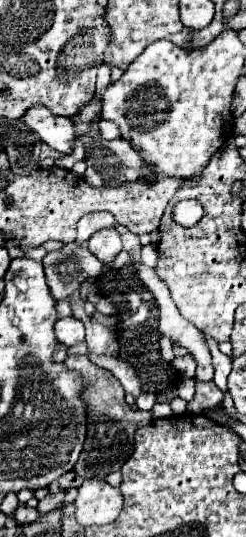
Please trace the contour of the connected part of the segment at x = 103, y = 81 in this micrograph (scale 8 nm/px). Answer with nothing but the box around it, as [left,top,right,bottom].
[95,63,111,101]

